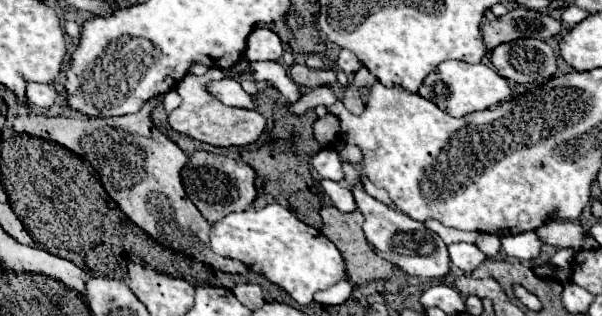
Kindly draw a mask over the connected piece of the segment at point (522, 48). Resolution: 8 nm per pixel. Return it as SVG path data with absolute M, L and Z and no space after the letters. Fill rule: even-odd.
M518 38L492 50L490 62L500 76L518 82L544 82L558 70L554 50L536 38Z

